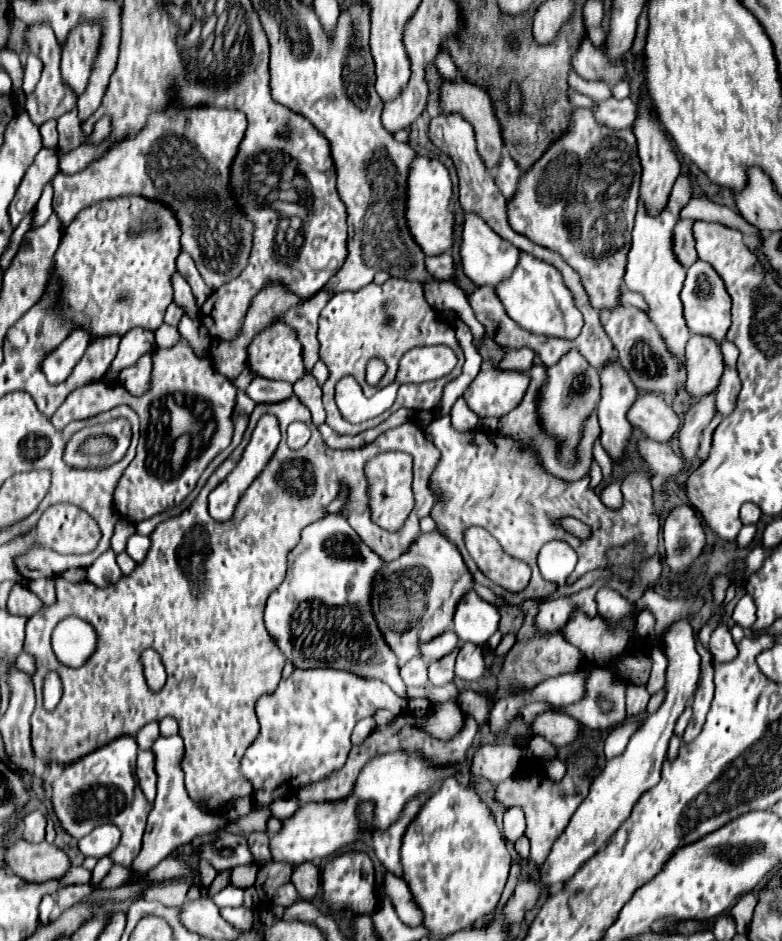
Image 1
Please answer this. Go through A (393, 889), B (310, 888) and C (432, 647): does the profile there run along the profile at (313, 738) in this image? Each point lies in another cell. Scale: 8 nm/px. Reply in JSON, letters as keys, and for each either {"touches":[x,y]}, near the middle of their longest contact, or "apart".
{"A":"apart","B":"apart","C":"apart"}

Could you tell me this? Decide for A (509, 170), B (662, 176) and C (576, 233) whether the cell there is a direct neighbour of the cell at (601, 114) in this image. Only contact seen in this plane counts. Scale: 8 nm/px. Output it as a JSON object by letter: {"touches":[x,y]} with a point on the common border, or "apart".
{"A":"apart","B":{"touches":[636,116]},"C":{"touches":[606,125]}}

